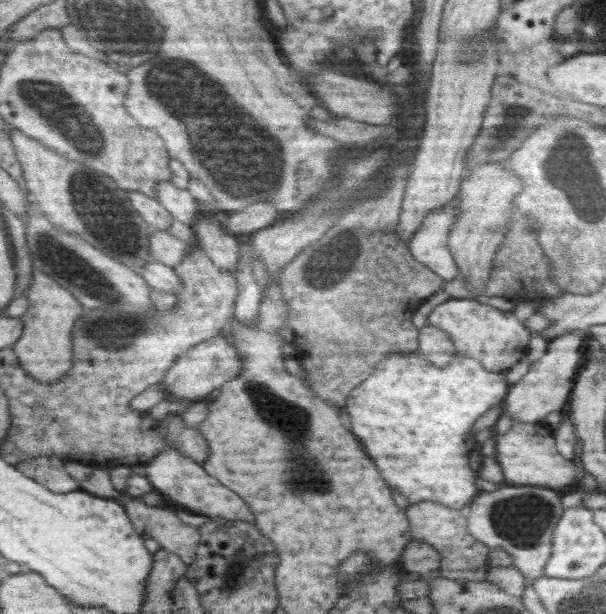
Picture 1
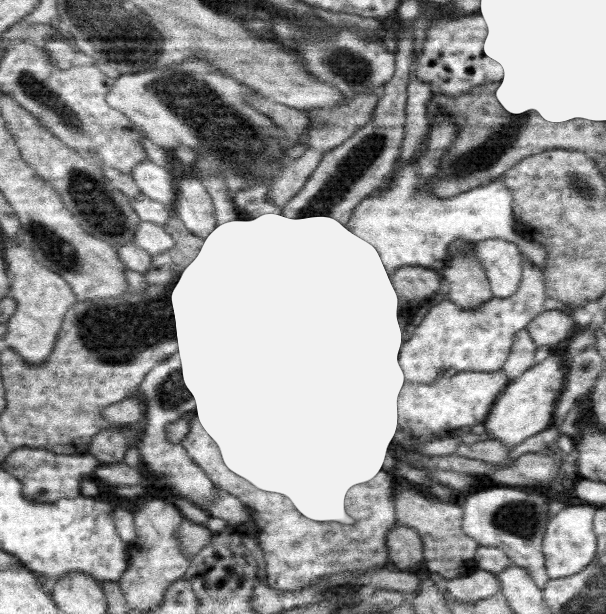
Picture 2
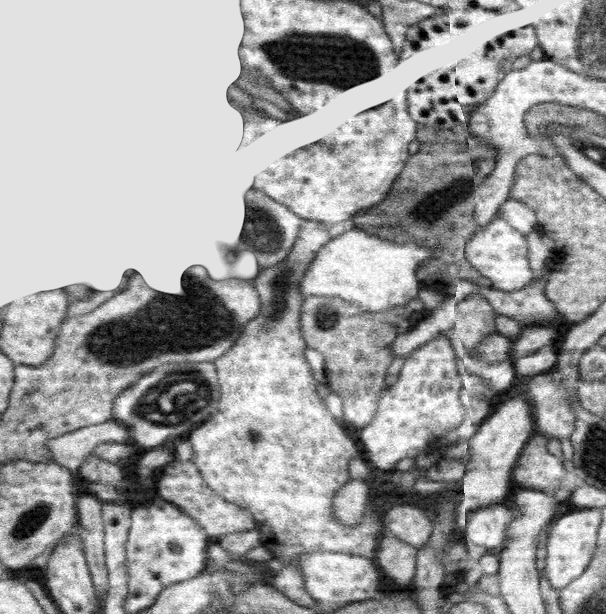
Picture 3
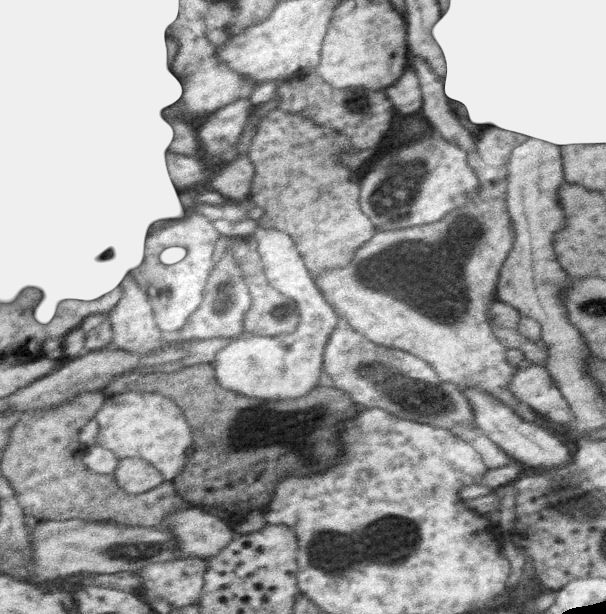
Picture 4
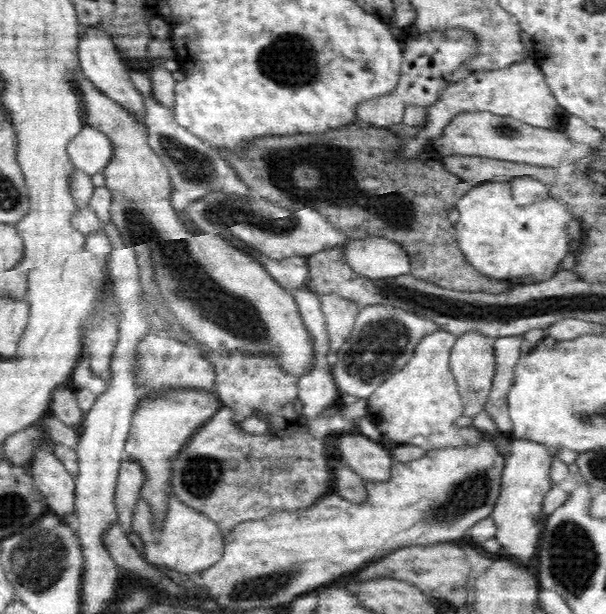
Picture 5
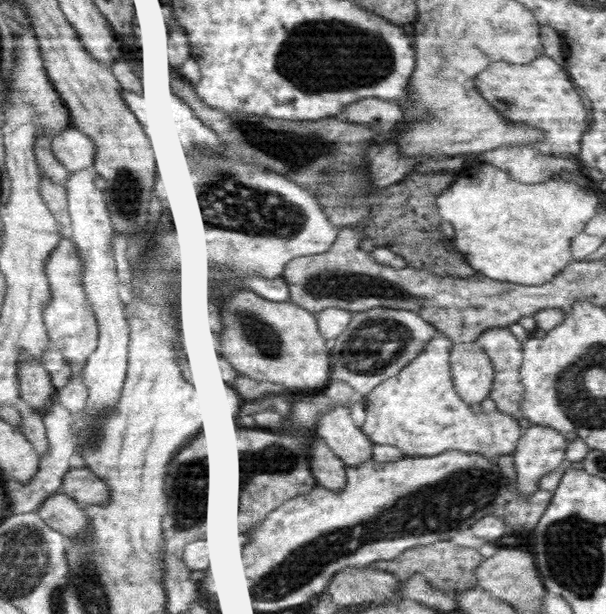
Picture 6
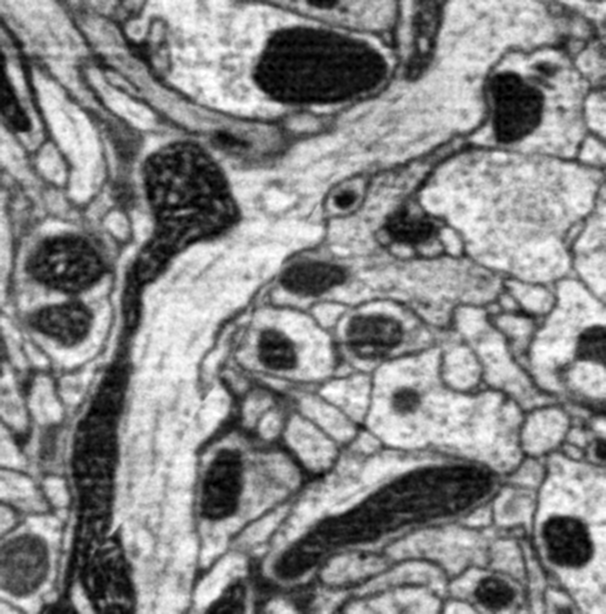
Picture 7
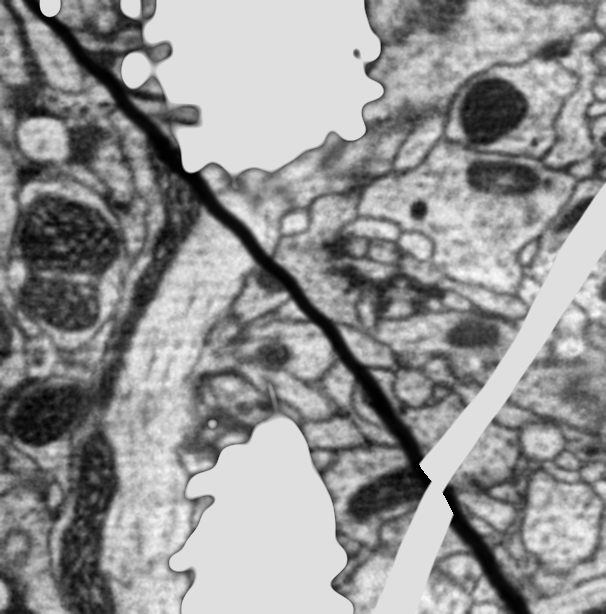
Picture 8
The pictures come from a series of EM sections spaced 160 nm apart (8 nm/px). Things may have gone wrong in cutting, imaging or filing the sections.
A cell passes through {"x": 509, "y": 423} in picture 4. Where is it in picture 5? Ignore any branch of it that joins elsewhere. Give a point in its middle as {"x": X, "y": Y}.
{"x": 100, "y": 63}

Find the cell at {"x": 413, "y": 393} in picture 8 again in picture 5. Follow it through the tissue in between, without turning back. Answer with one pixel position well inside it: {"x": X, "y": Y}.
{"x": 474, "y": 357}

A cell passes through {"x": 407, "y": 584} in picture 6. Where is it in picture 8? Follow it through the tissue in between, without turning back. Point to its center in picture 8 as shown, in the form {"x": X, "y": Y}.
{"x": 467, "y": 568}

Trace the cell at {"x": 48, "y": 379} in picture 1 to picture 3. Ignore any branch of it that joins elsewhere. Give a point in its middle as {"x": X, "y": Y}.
{"x": 35, "y": 318}

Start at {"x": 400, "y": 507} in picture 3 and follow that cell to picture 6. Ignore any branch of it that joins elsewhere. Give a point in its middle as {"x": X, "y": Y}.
{"x": 338, "y": 429}

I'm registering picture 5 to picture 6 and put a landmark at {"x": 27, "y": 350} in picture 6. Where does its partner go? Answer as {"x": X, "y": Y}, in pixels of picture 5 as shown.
{"x": 44, "y": 344}

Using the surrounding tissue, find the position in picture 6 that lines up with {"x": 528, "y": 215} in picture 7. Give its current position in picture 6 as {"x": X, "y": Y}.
{"x": 529, "y": 224}

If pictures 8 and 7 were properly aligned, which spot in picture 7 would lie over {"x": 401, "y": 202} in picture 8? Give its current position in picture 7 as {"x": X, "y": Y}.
{"x": 435, "y": 189}

